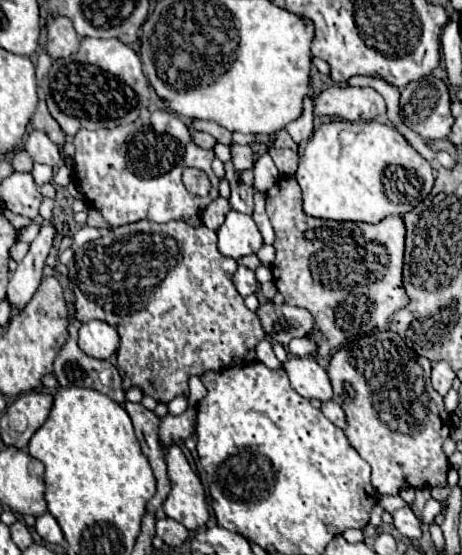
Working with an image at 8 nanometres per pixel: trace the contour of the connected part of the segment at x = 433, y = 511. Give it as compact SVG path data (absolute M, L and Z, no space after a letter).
M429 499L429 501L425 503L423 513L421 513L421 517L423 517L423 525L429 525L441 511L443 511L443 505L441 505L437 499Z

